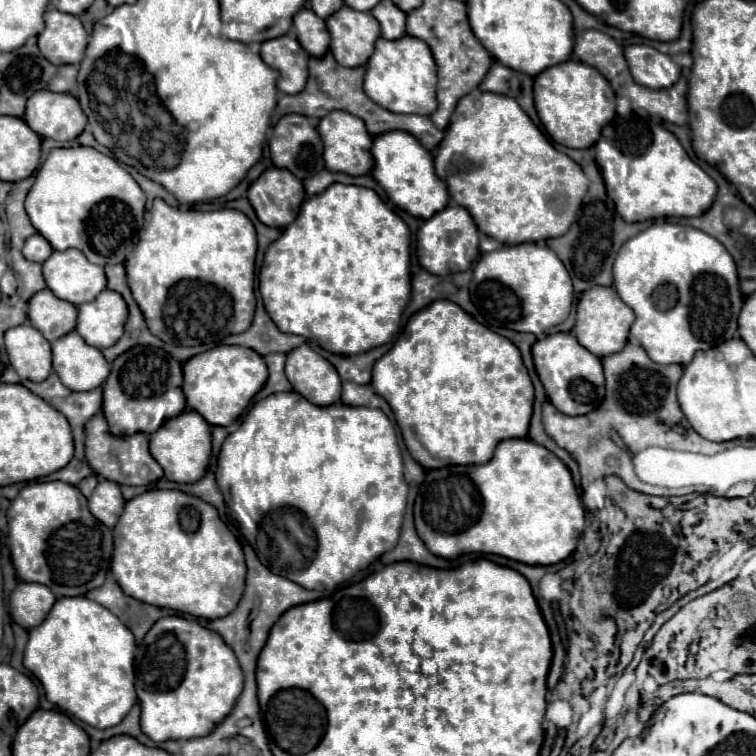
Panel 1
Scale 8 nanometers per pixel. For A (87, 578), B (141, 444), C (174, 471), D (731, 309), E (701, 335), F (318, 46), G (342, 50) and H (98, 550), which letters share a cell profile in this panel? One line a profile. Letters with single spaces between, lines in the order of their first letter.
A H
B
C
D E
F
G

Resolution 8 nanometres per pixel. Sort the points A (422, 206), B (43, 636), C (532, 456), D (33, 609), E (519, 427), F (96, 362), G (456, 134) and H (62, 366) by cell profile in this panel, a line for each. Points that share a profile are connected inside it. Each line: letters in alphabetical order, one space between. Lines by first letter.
A
B
C
D
E
F H
G

